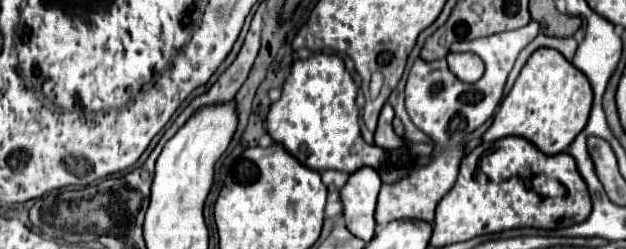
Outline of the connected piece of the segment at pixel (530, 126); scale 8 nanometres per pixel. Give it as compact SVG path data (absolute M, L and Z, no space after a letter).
M537 49L529 57L509 95L501 101L491 127L483 133L481 139L483 143L491 143L501 137L519 135L535 143L543 153L557 155L565 151L577 133L585 127L591 103L593 89L589 79L561 53L555 53L555 49Z

